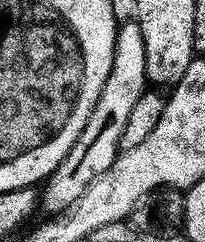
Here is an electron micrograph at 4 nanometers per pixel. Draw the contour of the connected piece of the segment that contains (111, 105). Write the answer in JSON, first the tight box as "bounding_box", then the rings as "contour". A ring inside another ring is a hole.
{"bounding_box":[41,21,149,213],"contour":[[[134,21],[120,22],[118,29],[113,49],[113,65],[109,69],[109,77],[105,77],[101,97],[97,97],[97,105],[93,105],[85,129],[42,188],[41,207],[42,210],[49,211],[47,213],[58,213],[66,207],[72,207],[77,197],[81,197],[81,193],[85,193],[85,189],[89,189],[89,185],[93,185],[93,181],[101,177],[101,173],[105,173],[109,165],[113,165],[115,156],[120,152],[121,132],[125,130],[125,125],[129,121],[133,104],[148,90],[149,84],[145,73],[145,37],[141,37],[141,29]]]}

